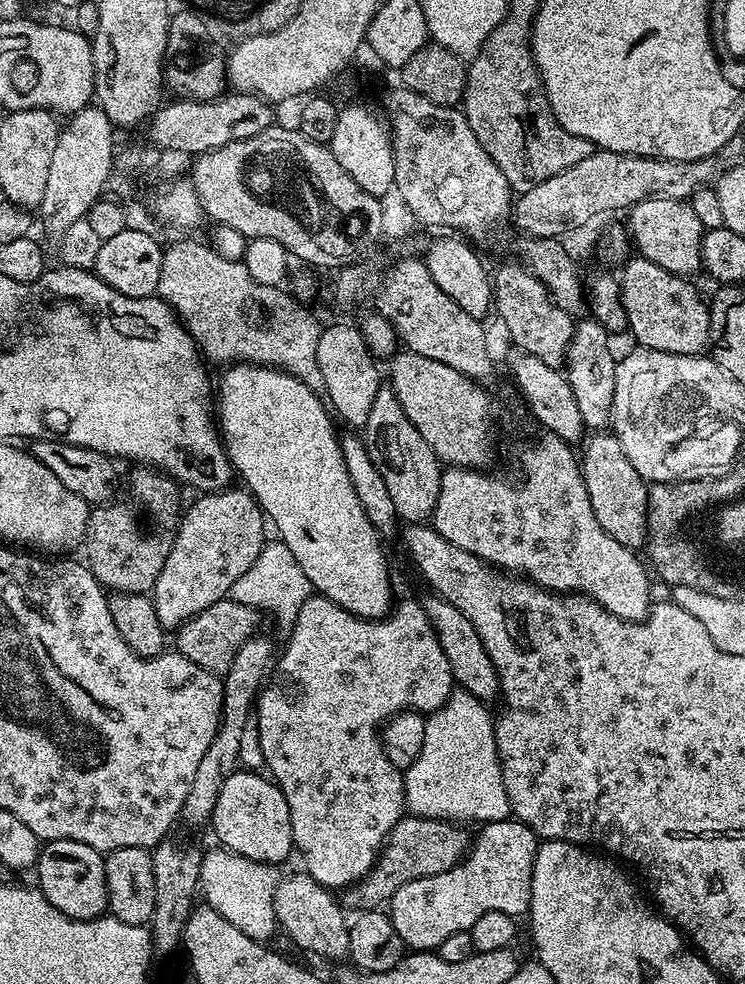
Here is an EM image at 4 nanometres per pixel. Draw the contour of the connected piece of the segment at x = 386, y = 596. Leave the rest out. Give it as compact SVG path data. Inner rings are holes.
M233 363L223 370L225 372L220 376L220 384L218 380L218 431L220 438L224 441L224 449L228 455L228 461L232 463L235 475L239 479L240 476L244 479L243 487L251 492L256 499L260 509L264 511L265 517L270 521L271 527L272 524L276 527L275 535L286 546L290 546L290 554L294 554L298 566L302 566L302 574L306 574L306 578L310 578L313 589L319 595L333 600L335 604L342 606L342 610L355 616L361 616L364 620L378 620L380 617L388 615L393 607L394 599L392 600L392 580L388 577L388 560L384 557L383 546L380 545L382 536L376 531L370 518L366 518L366 510L362 510L362 502L358 502L358 494L354 494L354 482L350 482L350 470L346 470L344 452L340 449L338 432L332 429L332 420L328 417L330 412L325 401L323 399L320 401L318 398L320 396L298 377L291 376L279 368L264 367L260 364Z

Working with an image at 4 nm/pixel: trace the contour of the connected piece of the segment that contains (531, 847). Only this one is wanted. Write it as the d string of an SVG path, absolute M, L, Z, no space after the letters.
M489 820L483 825L480 833L475 833L471 841L468 855L442 874L434 874L430 878L418 878L414 882L406 882L393 894L390 901L390 915L394 930L398 930L398 938L402 938L405 946L412 950L439 949L450 934L471 932L474 922L486 914L486 910L502 910L502 914L520 918L527 913L532 897L532 871L538 847L538 838L521 820Z

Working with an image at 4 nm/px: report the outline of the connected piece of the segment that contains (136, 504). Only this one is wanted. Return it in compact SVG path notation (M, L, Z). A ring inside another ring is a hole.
M136 466L128 476L128 500L117 499L115 502L93 507L88 514L84 543L83 559L94 578L105 589L115 592L151 593L158 582L158 574L162 574L162 566L166 566L166 554L170 554L170 546L176 537L176 528L180 525L182 503L180 504L181 485L171 476L151 467Z

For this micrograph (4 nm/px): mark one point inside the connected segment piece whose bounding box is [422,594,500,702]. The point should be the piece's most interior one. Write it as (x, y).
(471, 668)

